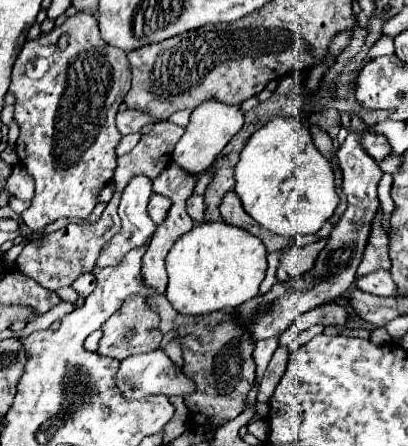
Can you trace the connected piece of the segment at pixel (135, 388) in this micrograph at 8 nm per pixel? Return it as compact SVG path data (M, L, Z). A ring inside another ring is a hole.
M156 349L152 353L144 353L144 355L132 355L124 361L120 361L120 367L116 373L116 387L120 389L120 393L126 399L144 399L148 395L186 397L194 391L194 383L182 371L178 371L178 367L166 357L166 353L162 349Z

